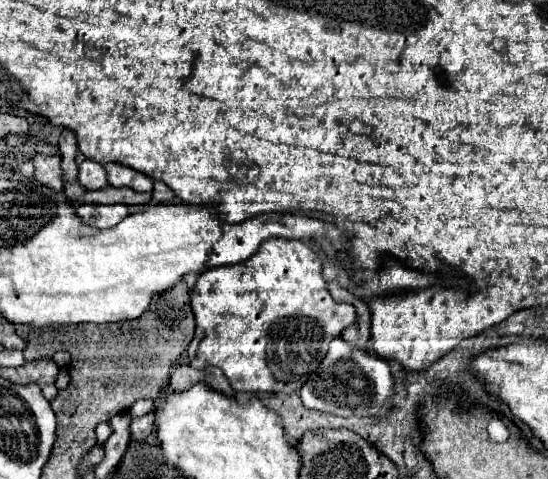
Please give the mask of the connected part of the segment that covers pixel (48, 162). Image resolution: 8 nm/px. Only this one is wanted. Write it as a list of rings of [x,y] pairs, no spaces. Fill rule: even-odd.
[[[36,154],[32,158],[34,166],[36,166],[36,174],[34,178],[48,186],[48,188],[54,188],[56,192],[62,192],[64,190],[64,180],[62,180],[62,156],[60,154]]]

